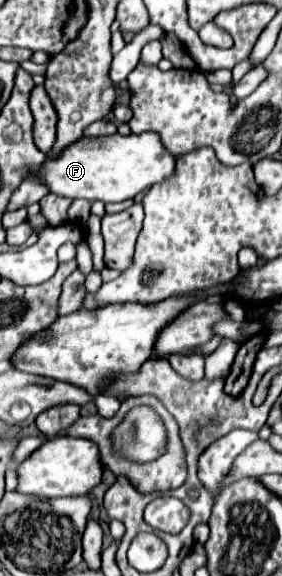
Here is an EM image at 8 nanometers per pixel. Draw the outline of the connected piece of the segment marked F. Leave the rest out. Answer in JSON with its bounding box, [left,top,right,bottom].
[26,133,176,217]

